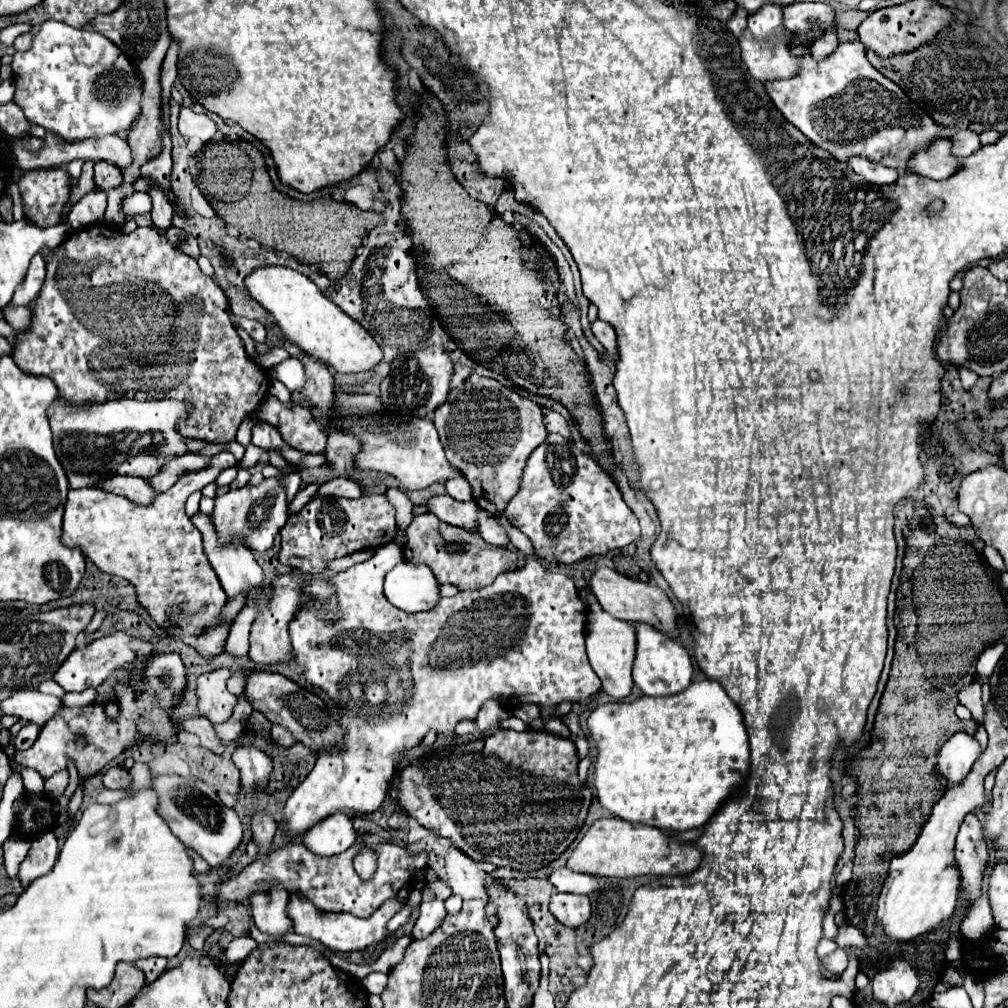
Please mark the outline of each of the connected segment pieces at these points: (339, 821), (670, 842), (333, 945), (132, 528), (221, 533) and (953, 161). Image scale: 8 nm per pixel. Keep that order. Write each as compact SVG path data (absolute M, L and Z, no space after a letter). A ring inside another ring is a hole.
M334 813L332 817L326 817L320 821L320 825L314 825L302 839L308 849L316 855L338 855L346 851L352 841L356 839L356 831L352 827L352 817L346 813Z
M618 817L594 821L576 843L566 867L588 875L636 877L636 875L684 875L700 863L702 853L690 843L678 843L656 827L628 823Z
M294 893L290 897L290 901L288 901L288 915L292 915L292 923L294 923L294 931L296 933L320 941L330 951L354 953L354 951L364 951L366 947L370 947L374 943L382 943L388 937L386 925L388 925L388 921L392 919L392 915L400 907L402 907L402 903L398 899L388 899L370 917L360 919L360 917L354 917L354 915L346 915L346 913L324 913L324 911L318 911L316 907L312 907L312 903L306 897L300 897L300 895Z
M230 451L214 455L208 469L180 477L180 481L164 491L164 497L150 507L140 507L120 495L96 487L70 489L62 521L62 543L66 547L80 549L100 571L132 581L140 605L150 613L156 625L164 627L168 615L172 615L174 625L178 625L172 627L172 635L198 649L204 657L214 657L222 651L230 623L216 625L216 617L226 603L224 589L220 589L220 581L216 573L212 573L202 551L200 531L184 513L184 503L194 491L212 483L222 469L232 465L236 465L236 459ZM210 625L216 625L216 629L202 633L204 627Z
M270 477L262 485L256 485L256 487L246 485L232 493L220 495L220 497L216 497L216 507L214 507L212 519L214 519L216 533L218 533L218 539L222 545L232 543L232 539L240 539L248 549L264 553L272 547L274 537L278 535L278 531L284 527L284 523L288 519L284 487L274 477Z
M940 139L934 141L926 151L916 153L908 167L912 169L912 173L918 173L922 177L948 179L962 167L962 157L956 157L952 153L950 139Z

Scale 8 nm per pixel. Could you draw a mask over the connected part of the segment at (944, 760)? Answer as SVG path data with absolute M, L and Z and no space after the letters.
M956 733L938 749L936 771L948 781L948 787L960 785L968 777L980 753L982 749L974 737L966 733Z

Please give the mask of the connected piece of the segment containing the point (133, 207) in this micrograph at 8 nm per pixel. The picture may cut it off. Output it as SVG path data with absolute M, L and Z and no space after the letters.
M136 191L136 193L126 195L126 199L122 201L122 211L124 211L126 217L136 217L136 215L146 213L150 209L152 209L152 201L150 201L148 193Z

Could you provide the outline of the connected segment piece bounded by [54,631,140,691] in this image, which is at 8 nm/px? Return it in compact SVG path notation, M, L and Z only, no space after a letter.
M116 631L112 635L106 635L102 639L96 639L96 641L88 643L86 647L74 649L70 653L68 661L64 661L64 665L60 665L60 669L56 671L54 681L60 683L66 691L84 691L88 687L96 689L110 675L114 675L114 671L128 667L136 659L136 649L134 649L136 641L140 641L140 637L136 637L134 633L130 633L130 631Z

